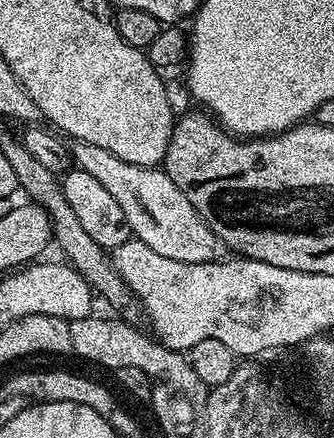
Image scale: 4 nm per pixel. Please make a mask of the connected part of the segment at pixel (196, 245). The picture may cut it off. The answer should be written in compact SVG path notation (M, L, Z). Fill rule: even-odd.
M70 139L67 152L72 163L82 168L91 178L101 183L111 198L119 202L129 223L130 233L151 250L163 254L163 258L175 258L175 262L215 262L227 256L225 243L209 229L209 223L187 202L187 194L171 182L164 167L144 168L131 162L123 162L115 154L103 150L103 146L91 146L91 142Z

